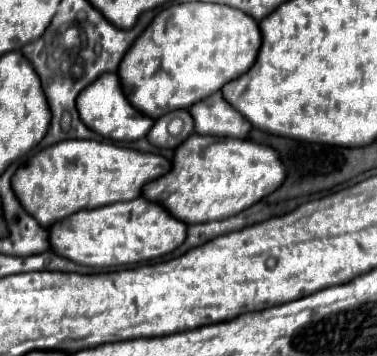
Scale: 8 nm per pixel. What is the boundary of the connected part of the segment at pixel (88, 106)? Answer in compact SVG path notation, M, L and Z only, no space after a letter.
M111 72L99 76L95 82L91 82L91 86L81 90L81 94L77 96L77 110L79 110L83 124L87 124L87 128L91 128L99 136L115 140L115 142L133 142L133 140L145 138L153 126L151 118L147 118L145 114L139 114L139 110L135 110L127 102L127 98L123 98L123 92L119 86L119 76L111 74Z

